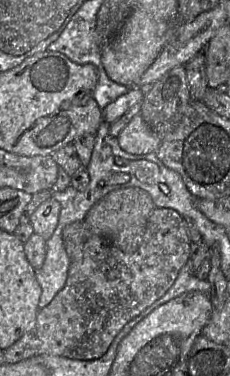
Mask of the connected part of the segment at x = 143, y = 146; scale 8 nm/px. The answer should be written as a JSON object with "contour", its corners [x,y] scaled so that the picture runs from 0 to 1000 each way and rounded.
{"contour":[[[609,301],[509,362],[517,388],[565,410],[643,410],[678,404],[704,370],[630,327]]]}

